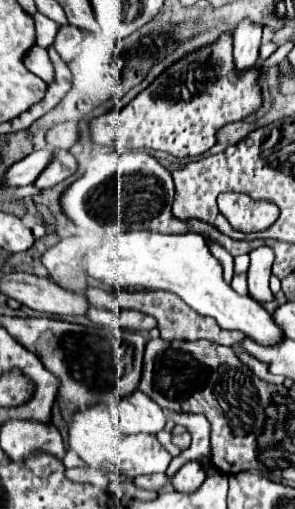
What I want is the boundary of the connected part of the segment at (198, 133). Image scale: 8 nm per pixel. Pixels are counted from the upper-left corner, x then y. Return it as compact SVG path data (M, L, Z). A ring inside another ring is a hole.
M222 35L214 45L208 45L182 61L174 67L166 69L148 89L144 89L130 105L126 105L120 113L106 113L102 117L92 119L90 131L92 141L100 145L110 145L116 149L160 149L174 157L192 157L202 155L214 143L214 135L220 127L232 121L240 121L254 113L260 107L260 87L256 67L246 73L236 73L232 63L232 35Z

